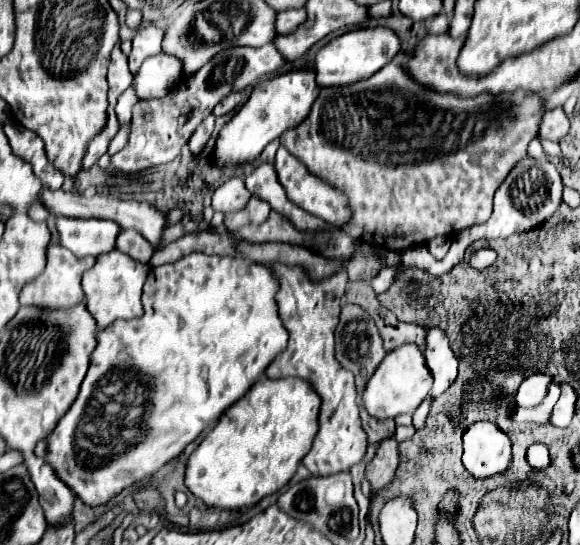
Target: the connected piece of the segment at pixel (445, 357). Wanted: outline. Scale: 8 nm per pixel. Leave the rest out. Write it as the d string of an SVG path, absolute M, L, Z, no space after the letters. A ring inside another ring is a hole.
M438 328L428 330L424 356L426 356L428 368L434 376L434 386L432 386L430 396L436 398L452 386L452 382L456 380L456 374L458 374L458 360L454 358L448 338L442 330L438 330Z

